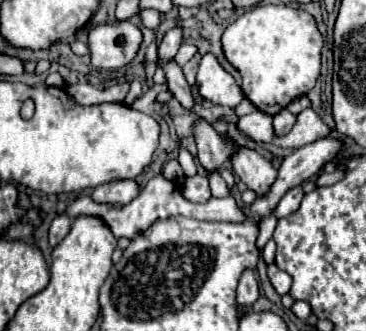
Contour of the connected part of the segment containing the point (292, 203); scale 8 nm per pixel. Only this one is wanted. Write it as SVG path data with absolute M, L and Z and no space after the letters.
M295 187L295 189L289 189L283 199L279 201L277 209L275 209L275 217L281 219L281 217L287 217L291 213L295 213L295 209L299 209L299 203L303 199L303 189L301 187Z

